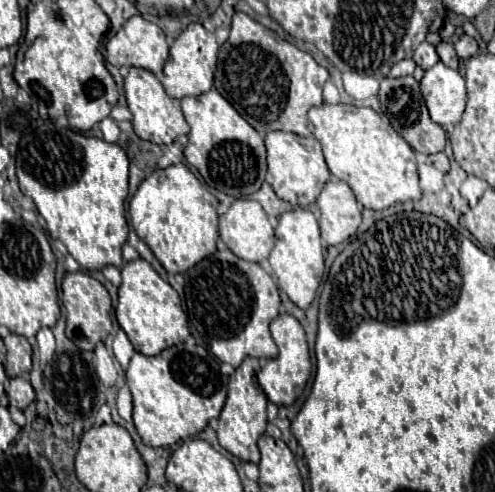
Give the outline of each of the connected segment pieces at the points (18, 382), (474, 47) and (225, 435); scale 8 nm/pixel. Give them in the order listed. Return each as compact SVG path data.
M24 377L10 379L6 393L10 397L10 405L16 405L22 411L34 401L34 389L32 389L32 385Z
M462 35L460 39L456 39L454 45L456 45L456 53L458 53L458 57L460 57L462 61L478 53L478 43L476 43L472 37L468 37L468 35Z
M246 357L240 367L234 369L234 373L228 379L228 399L224 403L224 409L218 417L218 443L230 451L232 455L240 457L242 461L260 461L260 451L258 451L258 437L266 433L266 395L260 389L256 381L256 373L260 371L260 361L254 357Z

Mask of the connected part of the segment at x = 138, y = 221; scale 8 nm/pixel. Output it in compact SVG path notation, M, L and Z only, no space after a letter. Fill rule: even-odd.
M170 165L148 175L130 199L130 219L138 237L152 249L162 267L176 275L188 271L200 257L216 251L218 199L208 193L186 165Z

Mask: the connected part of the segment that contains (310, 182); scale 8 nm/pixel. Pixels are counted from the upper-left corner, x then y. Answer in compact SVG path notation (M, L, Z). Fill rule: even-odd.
M270 131L264 137L266 151L268 151L268 171L272 175L272 187L276 195L290 205L306 207L316 201L320 195L320 189L324 183L330 179L330 171L326 167L320 143L308 135L300 137L296 133L286 133L286 131Z

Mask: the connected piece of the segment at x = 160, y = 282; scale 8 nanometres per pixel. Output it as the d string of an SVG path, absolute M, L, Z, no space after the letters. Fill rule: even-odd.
M144 259L130 261L122 267L116 319L138 353L148 353L148 355L160 353L160 349L168 349L168 345L184 343L186 337L190 335L188 317L182 311L178 293Z

